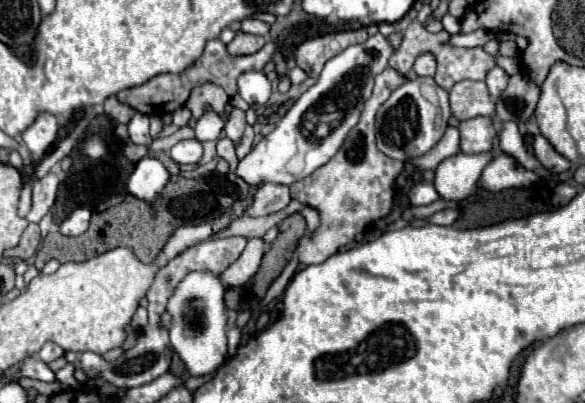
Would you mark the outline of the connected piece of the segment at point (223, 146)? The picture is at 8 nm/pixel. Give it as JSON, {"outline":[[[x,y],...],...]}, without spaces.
{"outline":[[[222,137],[217,143],[217,155],[228,162],[231,170],[235,170],[238,165],[238,158],[235,152],[235,146],[227,137]]]}

